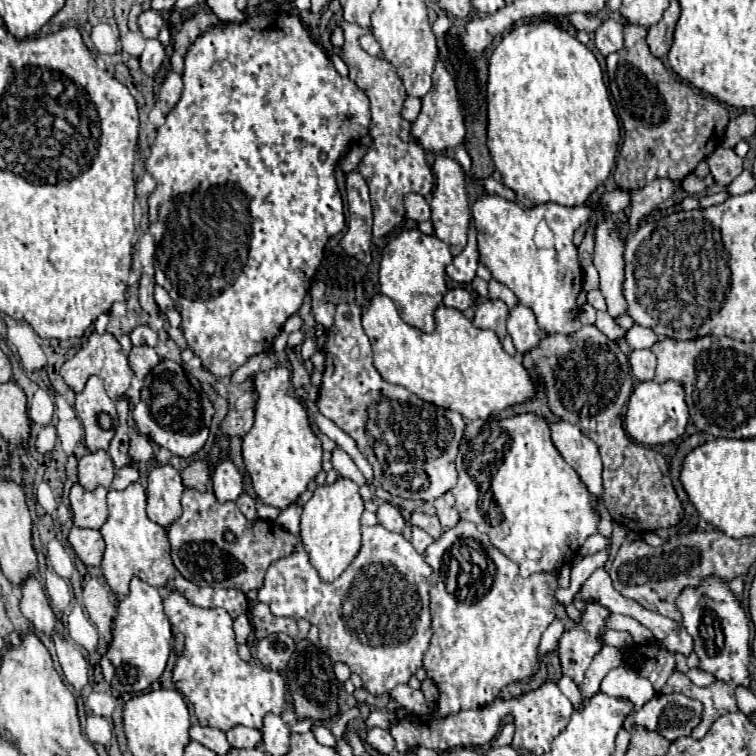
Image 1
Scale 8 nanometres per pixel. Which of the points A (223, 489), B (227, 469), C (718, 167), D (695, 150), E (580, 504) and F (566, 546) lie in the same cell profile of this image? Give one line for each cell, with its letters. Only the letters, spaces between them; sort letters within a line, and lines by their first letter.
A B
C
D
E F

